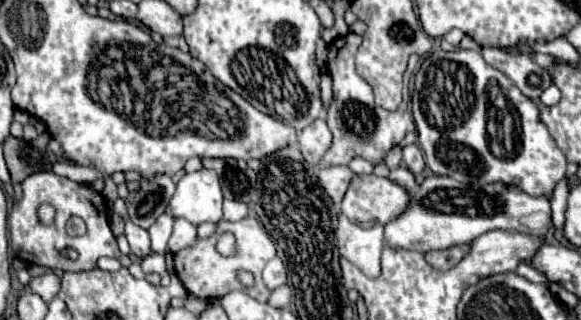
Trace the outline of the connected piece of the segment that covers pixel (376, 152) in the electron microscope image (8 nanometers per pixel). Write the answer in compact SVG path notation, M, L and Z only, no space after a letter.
M349 32L347 36L337 38L329 46L329 74L333 78L333 100L327 110L327 126L333 134L333 144L319 160L317 168L327 168L335 164L349 164L351 158L361 156L371 164L385 162L387 152L399 144L407 132L415 132L415 122L409 106L399 106L395 112L383 110L373 102L371 86L355 72L355 52L363 42L361 36Z

